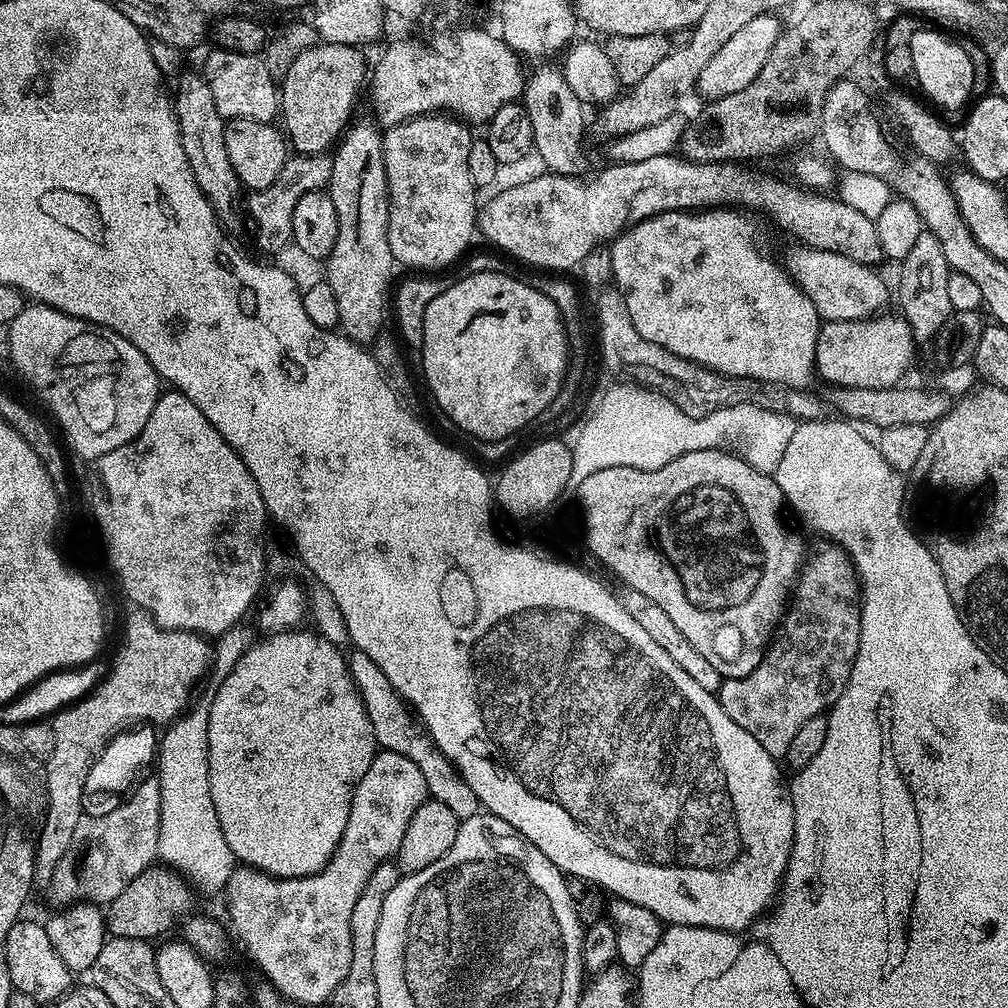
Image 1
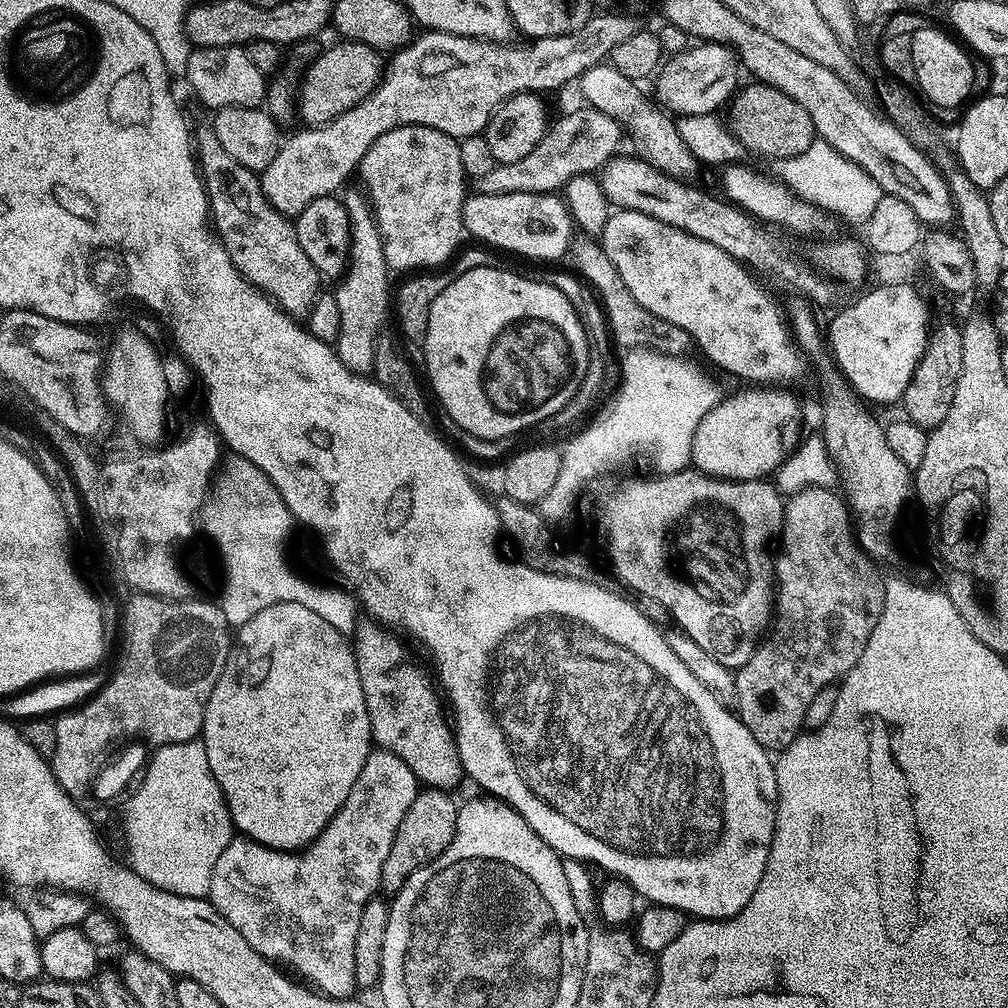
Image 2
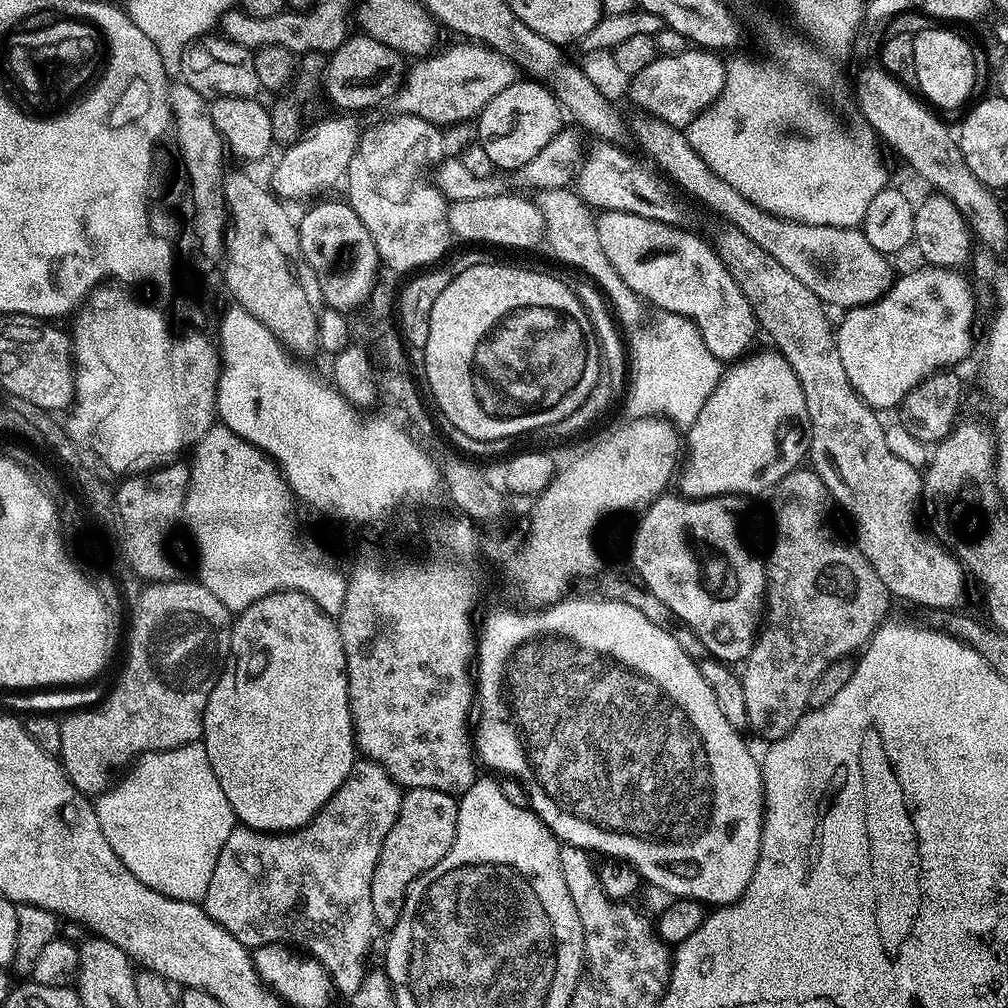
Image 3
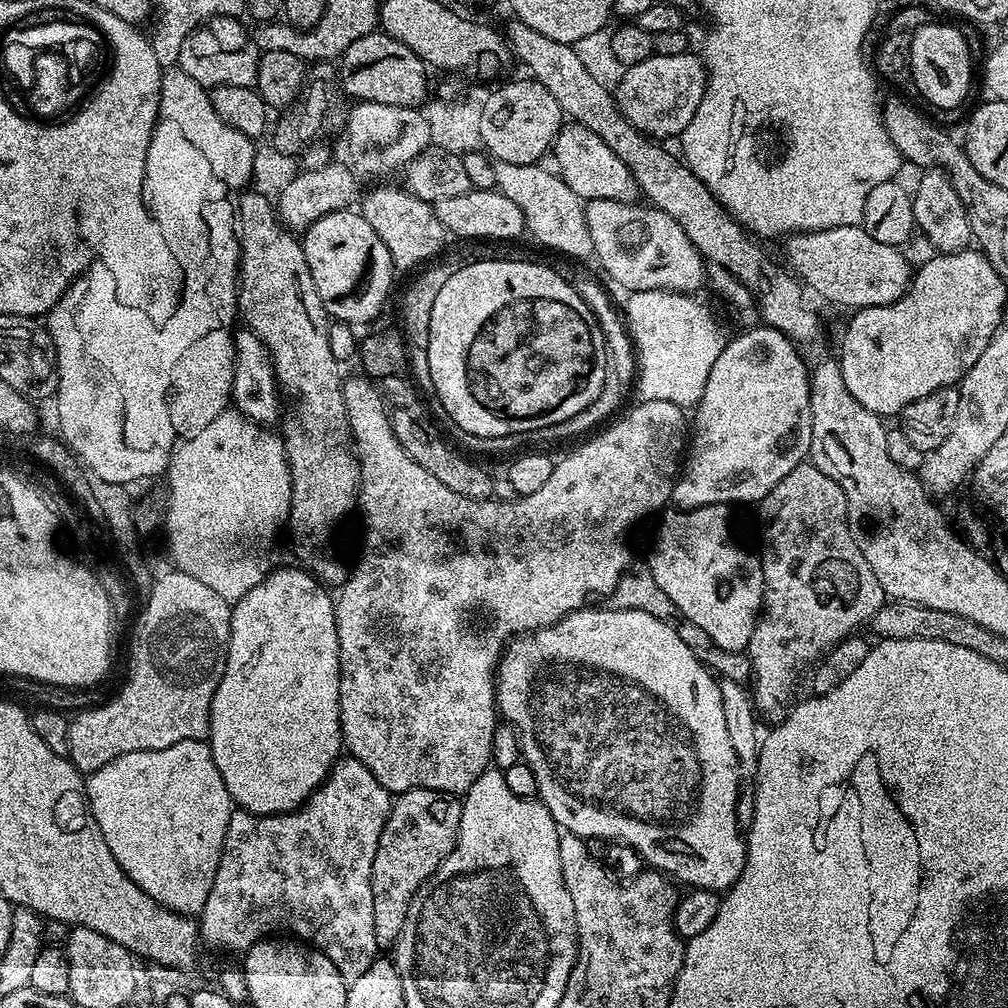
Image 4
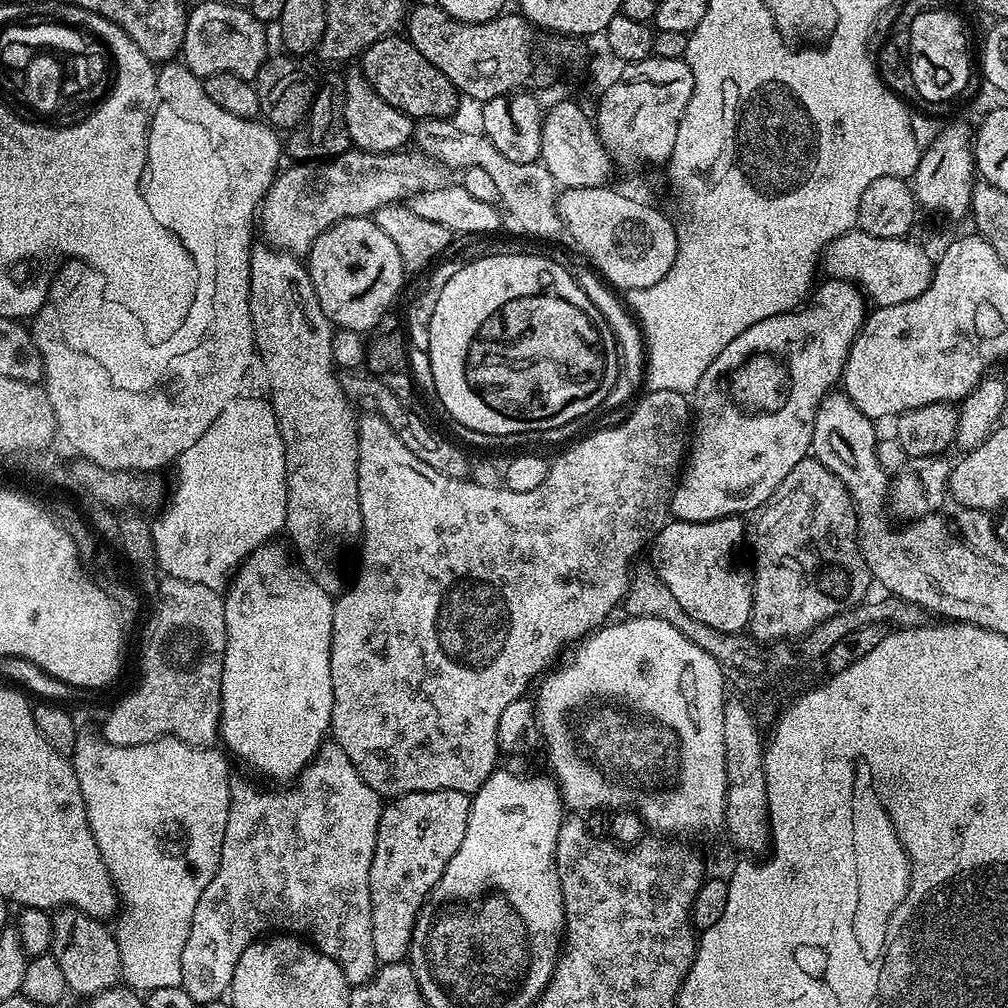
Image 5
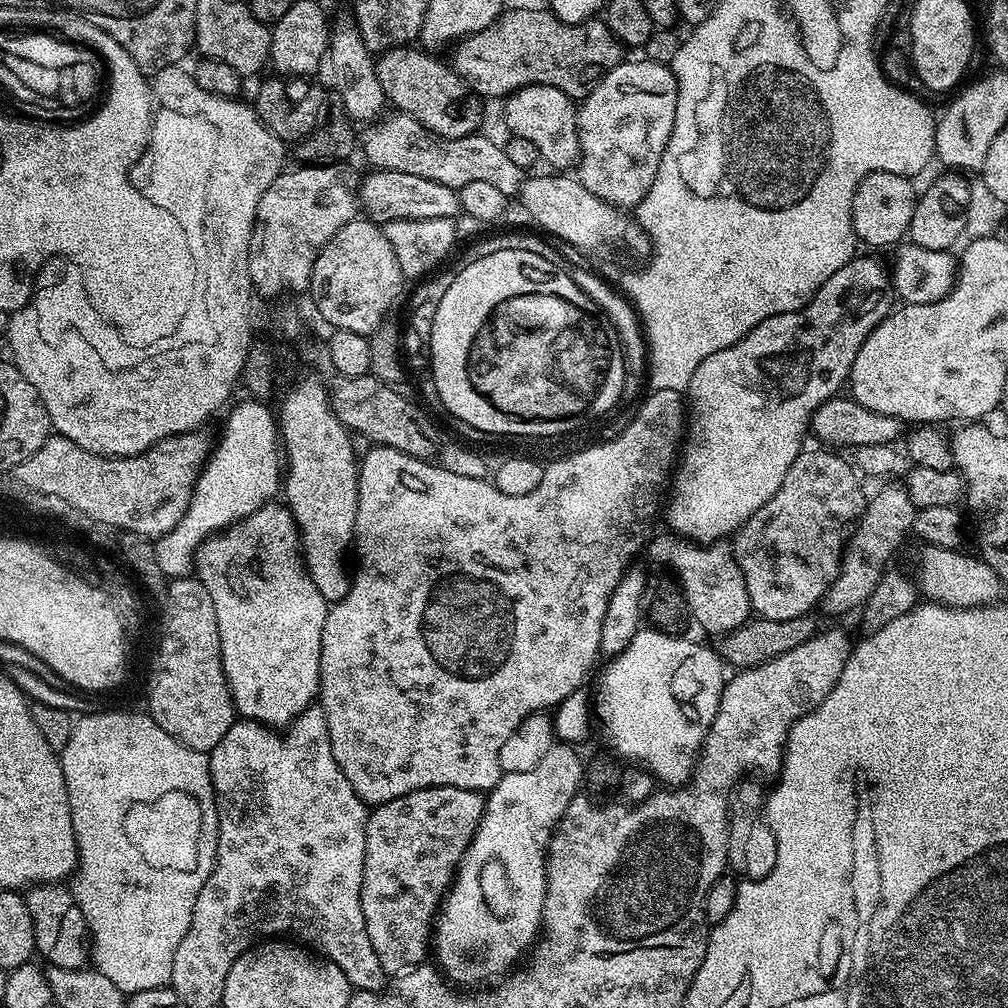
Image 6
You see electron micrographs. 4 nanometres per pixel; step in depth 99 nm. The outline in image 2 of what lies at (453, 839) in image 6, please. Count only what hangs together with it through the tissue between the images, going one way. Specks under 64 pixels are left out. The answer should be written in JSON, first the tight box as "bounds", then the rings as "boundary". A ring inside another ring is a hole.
{"bounds":[380,787,457,894],"boundary":[[[425,787],[417,791],[414,802],[410,802],[410,810],[406,810],[406,818],[402,818],[402,826],[398,826],[398,834],[394,834],[394,846],[390,846],[390,854],[382,866],[380,887],[388,894],[400,891],[402,885],[422,866],[434,862],[450,846],[456,833],[457,801],[452,801],[447,791],[439,788]]]}

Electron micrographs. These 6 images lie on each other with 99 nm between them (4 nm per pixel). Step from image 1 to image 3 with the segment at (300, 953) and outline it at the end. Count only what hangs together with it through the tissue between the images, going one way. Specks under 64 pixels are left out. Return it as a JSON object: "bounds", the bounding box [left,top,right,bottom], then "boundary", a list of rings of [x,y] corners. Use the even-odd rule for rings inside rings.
{"bounds":[202,758,401,998],"boundary":[[[360,758],[357,759],[352,773],[346,778],[346,782],[342,782],[342,786],[332,795],[330,802],[326,802],[323,810],[304,828],[287,834],[273,834],[256,832],[252,828],[238,826],[230,834],[230,838],[226,838],[226,846],[222,846],[222,854],[218,854],[214,875],[210,877],[210,886],[202,901],[203,908],[208,911],[214,922],[221,924],[230,934],[234,934],[234,938],[238,938],[238,942],[242,942],[249,950],[255,950],[267,944],[286,944],[303,950],[327,970],[329,978],[332,979],[333,989],[339,995],[341,992],[344,998],[351,998],[358,990],[358,986],[362,986],[364,981],[366,975],[364,959],[367,958],[368,947],[372,944],[372,928],[377,927],[374,918],[374,906],[370,902],[370,882],[374,882],[374,866],[378,866],[378,858],[382,854],[382,842],[386,842],[386,834],[390,834],[390,826],[394,826],[394,822],[398,818],[401,795],[400,785],[396,783],[395,778],[388,773],[383,765],[374,760]]]}

